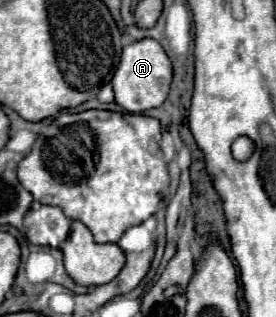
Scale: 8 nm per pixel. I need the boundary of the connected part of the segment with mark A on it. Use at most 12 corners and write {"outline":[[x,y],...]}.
{"outline":[[158,41],[122,49],[112,77],[128,113],[160,107],[172,63]]}

